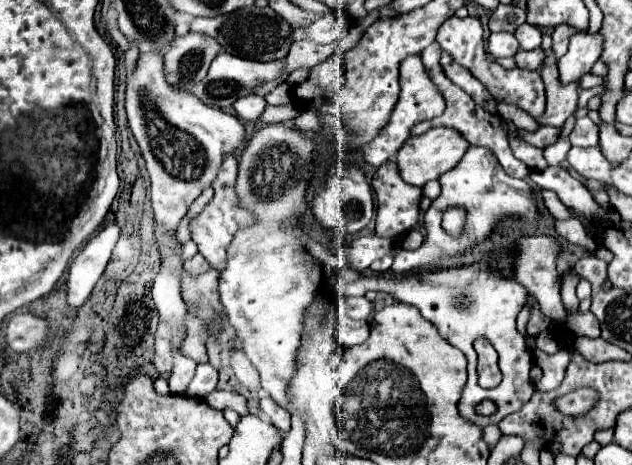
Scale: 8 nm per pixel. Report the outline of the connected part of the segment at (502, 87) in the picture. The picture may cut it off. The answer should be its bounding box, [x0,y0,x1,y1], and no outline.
[437,16,545,116]

